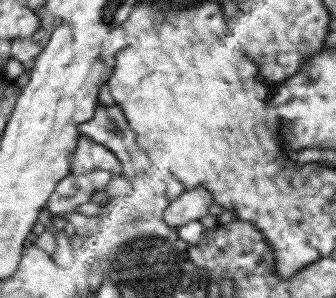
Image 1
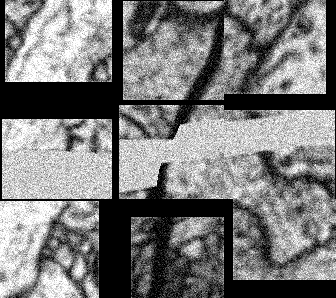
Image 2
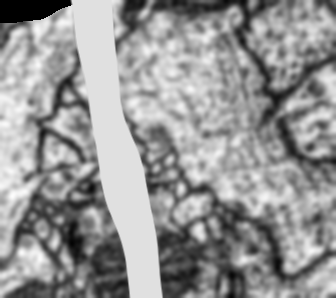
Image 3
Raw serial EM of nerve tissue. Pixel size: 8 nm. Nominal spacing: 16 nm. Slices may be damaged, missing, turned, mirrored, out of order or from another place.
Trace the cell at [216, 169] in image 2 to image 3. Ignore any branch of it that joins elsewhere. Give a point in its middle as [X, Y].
[209, 98]

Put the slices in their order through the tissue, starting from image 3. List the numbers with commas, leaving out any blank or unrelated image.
3, 2, 1

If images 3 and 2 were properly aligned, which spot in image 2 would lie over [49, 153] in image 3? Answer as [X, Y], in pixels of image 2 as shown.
[106, 139]

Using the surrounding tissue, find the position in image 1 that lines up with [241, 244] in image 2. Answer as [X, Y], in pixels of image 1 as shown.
[247, 264]

